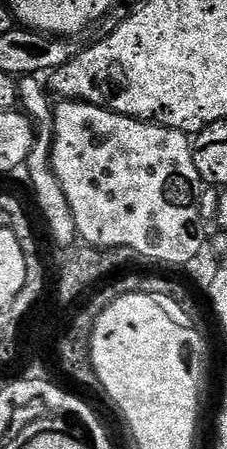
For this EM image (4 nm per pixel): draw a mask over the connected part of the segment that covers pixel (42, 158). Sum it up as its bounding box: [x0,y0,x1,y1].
[18,77,79,245]

